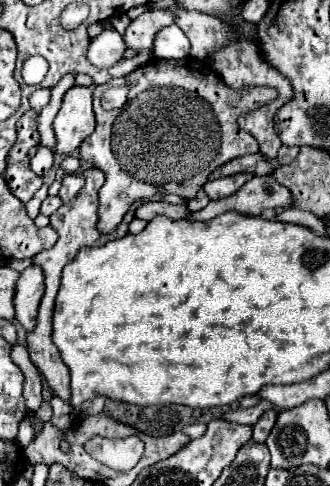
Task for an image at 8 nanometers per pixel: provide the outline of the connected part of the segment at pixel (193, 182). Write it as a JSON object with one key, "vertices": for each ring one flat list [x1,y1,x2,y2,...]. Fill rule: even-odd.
{"vertices":[[194,58,150,60,128,76,98,86,94,90,96,130,92,132,92,136,88,136,88,140,84,140,84,144,80,144,80,156,106,174,106,182,100,188,100,232,112,232,122,222,122,216,134,200,150,200,154,194,178,194,190,200,198,194,212,170,232,158,256,154,258,142,248,132,240,132,236,118,244,112,264,106,274,98,274,88,232,90,206,62],[112,86,128,86,128,100,118,110,104,110,100,106,100,96,102,90]]}

